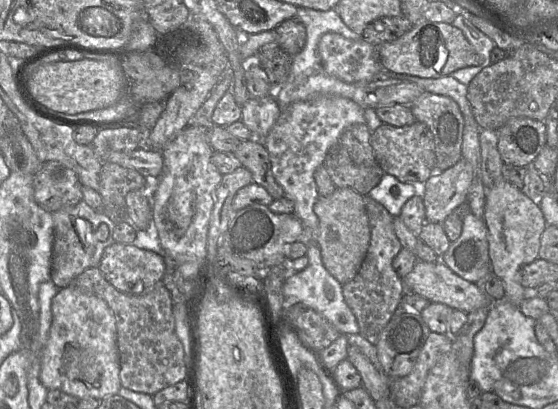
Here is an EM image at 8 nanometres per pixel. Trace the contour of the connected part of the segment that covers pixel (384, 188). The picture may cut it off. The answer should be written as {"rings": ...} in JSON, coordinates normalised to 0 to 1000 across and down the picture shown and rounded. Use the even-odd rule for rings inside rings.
{"rings":[[[688,423],[679,450],[659,472],[685,499],[704,531],[719,521],[726,494],[744,477],[760,479],[762,445],[719,445],[708,430]]]}

